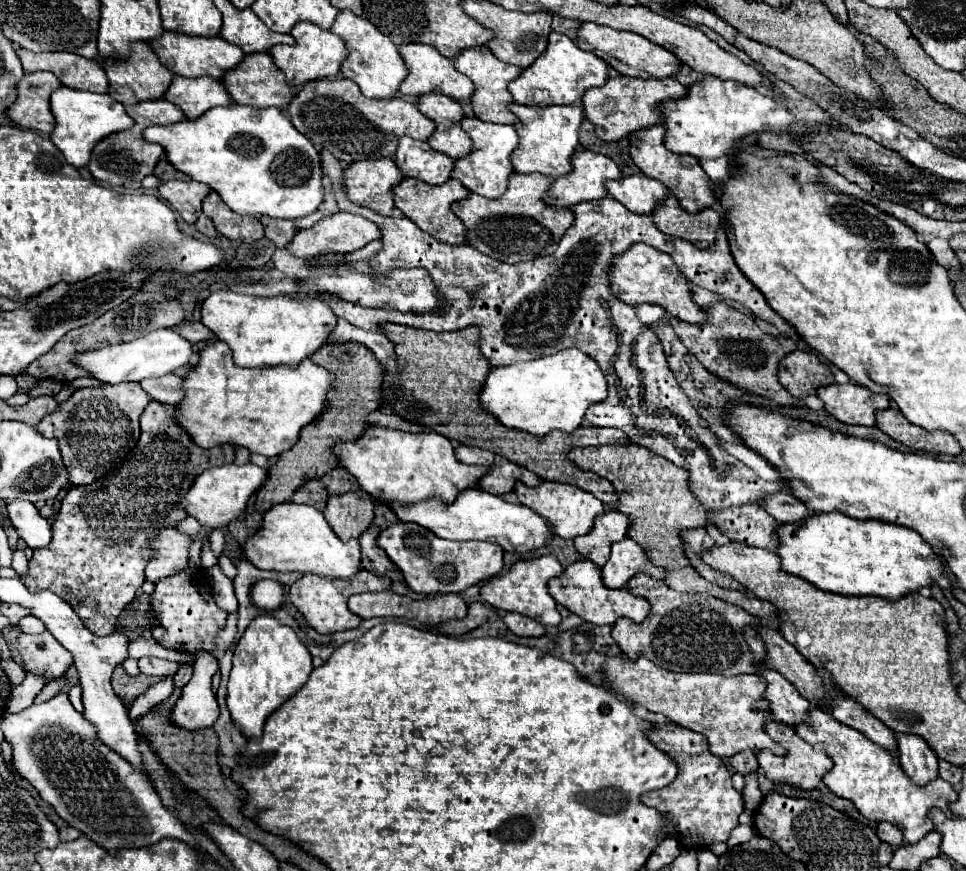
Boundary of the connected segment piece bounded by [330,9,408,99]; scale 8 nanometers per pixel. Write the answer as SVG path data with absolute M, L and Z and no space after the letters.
M348 9L338 13L330 31L340 35L348 47L348 57L340 69L344 73L344 77L358 83L360 91L370 99L394 97L400 83L408 75L408 69L406 69L396 45L386 35L382 35L368 19L352 15L352 11L348 11Z

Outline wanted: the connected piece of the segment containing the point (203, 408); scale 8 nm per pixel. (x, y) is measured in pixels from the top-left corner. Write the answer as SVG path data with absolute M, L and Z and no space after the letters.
M216 341L200 351L198 365L194 365L184 377L184 399L176 405L176 423L180 423L184 431L190 431L192 439L196 439L196 445L204 449L230 443L246 447L252 453L276 457L282 451L288 451L296 443L300 429L312 423L312 419L316 419L322 413L332 379L332 373L312 363L310 359L304 359L300 367L236 367L232 363L230 347L224 341Z

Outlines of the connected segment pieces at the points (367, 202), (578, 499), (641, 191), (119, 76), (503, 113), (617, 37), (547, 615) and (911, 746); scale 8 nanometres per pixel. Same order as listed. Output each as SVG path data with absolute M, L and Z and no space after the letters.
M392 157L352 163L344 169L344 191L356 205L368 207L380 215L392 215L392 187L402 181Z
M542 481L540 487L526 487L524 483L516 483L514 491L518 495L518 501L522 505L530 507L532 511L536 511L538 515L542 515L550 523L554 533L558 537L562 537L562 539L574 539L578 535L588 533L592 529L592 525L594 525L594 519L606 511L602 501L598 501L594 495L590 495L586 491L580 491L574 485Z
M642 173L608 181L604 187L612 199L620 201L628 211L638 215L650 215L656 203L668 195L668 189L660 181L650 179Z
M132 43L132 55L124 63L116 63L116 59L98 59L108 75L108 93L124 105L136 105L140 101L160 99L164 97L168 85L172 83L172 73L158 61L156 53L148 43Z
M486 45L484 47L474 47L474 49L464 49L458 57L452 59L452 63L460 73L470 77L472 83L474 83L474 95L472 95L470 101L472 101L474 115L478 119L488 121L488 123L506 123L506 125L512 125L512 123L518 121L516 115L512 115L508 111L506 105L512 101L512 95L508 91L508 83L520 75L520 71L522 71L520 67L496 59Z
M580 23L578 47L584 49L584 51L594 53L596 57L604 59L610 67L614 67L618 73L630 75L630 77L642 77L642 79L654 77L654 79L660 79L660 77L672 77L678 71L676 55L666 51L664 47L658 47L656 43L644 39L642 35L608 29L604 25L596 25L596 23Z
M542 555L530 561L516 561L508 573L488 579L480 587L480 597L498 611L514 611L520 615L528 615L530 619L536 619L544 627L556 627L560 623L560 613L556 609L556 601L550 597L546 589L546 583L562 571L564 569L554 555Z
M896 733L896 739L900 747L900 765L912 783L920 787L938 777L938 759L922 737Z

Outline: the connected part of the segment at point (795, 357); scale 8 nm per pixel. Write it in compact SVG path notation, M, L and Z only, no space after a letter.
M792 351L780 361L778 381L784 389L790 391L792 397L804 399L814 395L818 387L832 385L834 375L824 363L820 363L816 353Z

